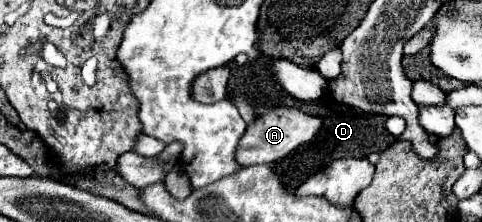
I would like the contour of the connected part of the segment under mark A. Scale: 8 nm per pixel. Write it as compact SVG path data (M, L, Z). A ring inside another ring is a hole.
M271 107L267 113L259 115L253 125L247 127L243 139L239 141L235 159L243 167L279 161L287 157L291 151L295 151L299 145L309 143L319 129L321 129L321 119L315 115L307 115L295 107Z

